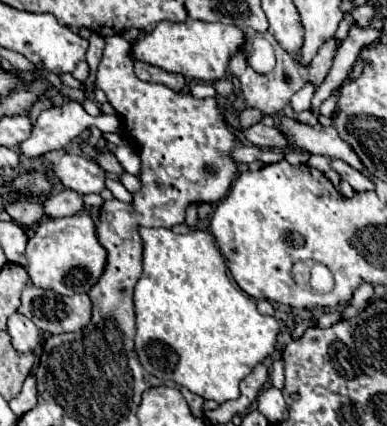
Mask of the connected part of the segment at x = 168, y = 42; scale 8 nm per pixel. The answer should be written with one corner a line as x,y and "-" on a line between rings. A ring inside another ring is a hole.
187,19
183,23
159,23
133,45
133,59
157,65
165,71
181,73
187,79
215,83
225,77
229,59
243,49
245,41
247,33
241,27
225,23
205,23
197,19

